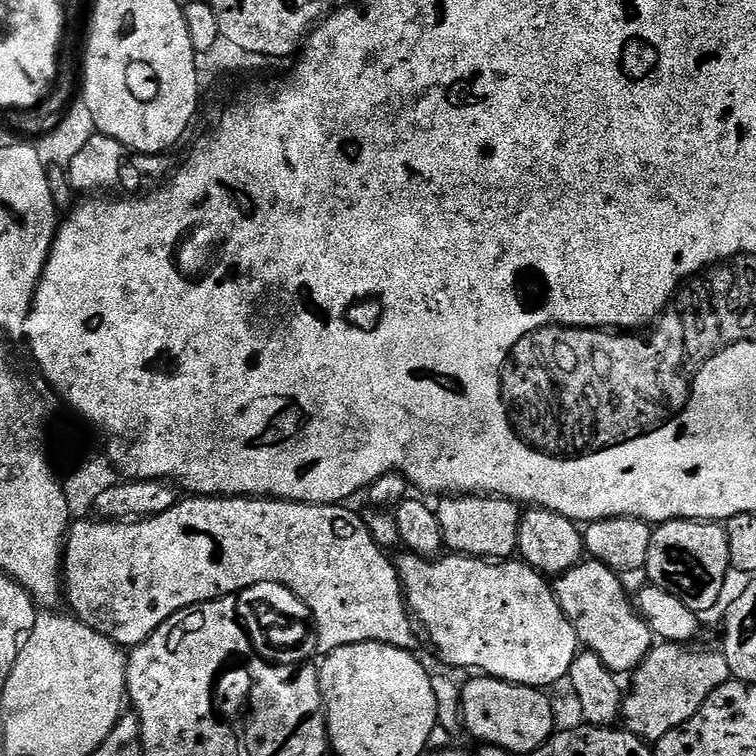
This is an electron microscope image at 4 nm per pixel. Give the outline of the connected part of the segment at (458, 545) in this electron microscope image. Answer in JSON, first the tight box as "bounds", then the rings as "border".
{"bounds":[435,494,521,560],"border":[[[452,494],[435,505],[438,526],[442,526],[444,548],[461,556],[479,556],[489,560],[507,560],[517,555],[521,505],[503,496]]]}

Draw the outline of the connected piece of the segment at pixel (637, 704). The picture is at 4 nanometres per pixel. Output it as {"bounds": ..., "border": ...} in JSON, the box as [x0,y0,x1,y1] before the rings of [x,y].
{"bounds":[621,642,731,744],"border":[[[667,642],[657,643],[648,653],[647,658],[639,668],[635,669],[630,692],[625,695],[621,705],[622,724],[629,732],[654,744],[661,740],[670,730],[684,724],[698,712],[702,702],[717,689],[731,680],[729,667],[723,651],[694,650],[679,644]]]}

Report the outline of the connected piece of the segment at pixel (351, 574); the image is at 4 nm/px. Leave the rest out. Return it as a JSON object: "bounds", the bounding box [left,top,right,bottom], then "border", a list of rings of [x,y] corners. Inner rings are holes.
{"bounds":[62,496,414,654],"border":[[[197,496],[181,499],[170,510],[151,518],[136,518],[131,522],[117,522],[96,518],[91,524],[88,520],[80,520],[68,529],[64,545],[62,561],[62,592],[66,597],[66,604],[70,607],[71,615],[89,624],[98,634],[110,638],[115,644],[131,650],[141,644],[166,618],[170,618],[178,610],[188,608],[192,604],[201,604],[207,600],[218,600],[221,596],[230,596],[236,593],[241,586],[254,586],[259,580],[281,580],[284,584],[292,584],[308,604],[312,604],[312,612],[316,612],[316,620],[320,620],[320,652],[327,654],[347,644],[389,644],[395,648],[411,649],[412,628],[414,620],[408,610],[404,594],[400,586],[400,576],[396,573],[396,565],[390,559],[389,553],[380,548],[371,538],[370,530],[363,524],[359,511],[351,512],[348,506],[339,504],[296,504],[293,500],[273,500],[258,496]]]}

